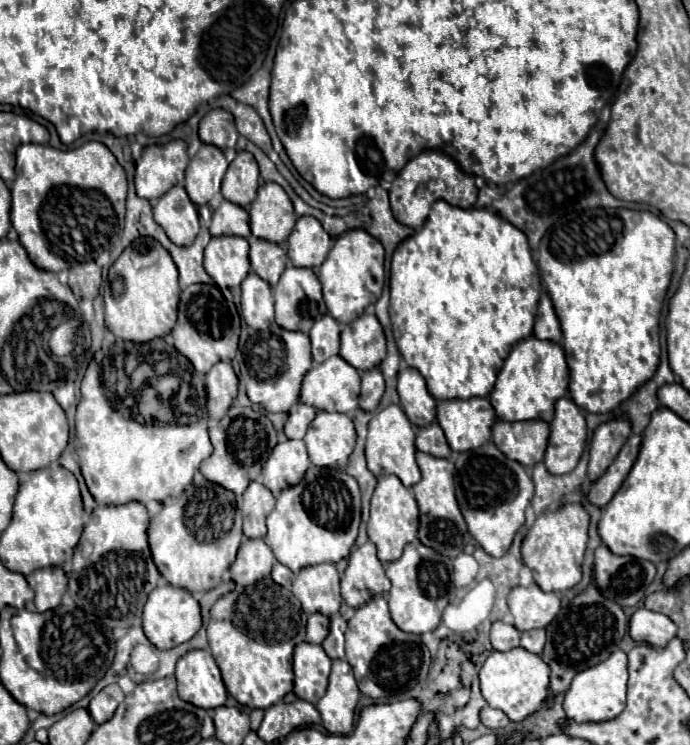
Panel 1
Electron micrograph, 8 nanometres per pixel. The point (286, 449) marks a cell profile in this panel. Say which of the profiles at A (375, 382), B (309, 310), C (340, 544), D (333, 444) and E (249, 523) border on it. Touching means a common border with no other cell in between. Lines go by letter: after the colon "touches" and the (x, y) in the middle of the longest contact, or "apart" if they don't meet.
A: apart
B: apart
C: touches (294, 484)
D: touches (307, 452)
E: touches (268, 490)

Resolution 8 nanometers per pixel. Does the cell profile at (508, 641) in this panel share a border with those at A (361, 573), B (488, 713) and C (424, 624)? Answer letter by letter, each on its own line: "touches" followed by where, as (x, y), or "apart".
A: apart
B: apart
C: apart

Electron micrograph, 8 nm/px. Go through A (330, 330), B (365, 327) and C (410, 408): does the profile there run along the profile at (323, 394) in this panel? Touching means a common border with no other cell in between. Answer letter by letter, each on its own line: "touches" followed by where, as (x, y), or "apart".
A: touches (326, 359)
B: touches (349, 362)
C: apart

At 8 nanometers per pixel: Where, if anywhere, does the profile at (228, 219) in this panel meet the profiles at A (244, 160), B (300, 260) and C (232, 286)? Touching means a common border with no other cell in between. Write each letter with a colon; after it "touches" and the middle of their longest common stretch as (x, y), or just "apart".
A: touches (234, 203)
B: apart
C: touches (230, 235)

